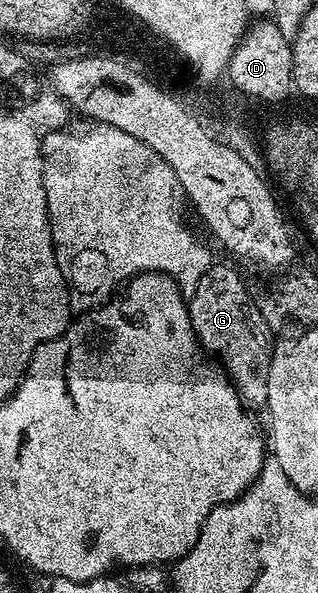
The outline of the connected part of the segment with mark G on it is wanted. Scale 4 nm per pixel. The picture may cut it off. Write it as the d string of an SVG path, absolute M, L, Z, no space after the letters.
M213 263L190 291L187 303L192 330L201 350L219 362L240 392L245 406L263 406L268 399L267 376L270 373L274 333L254 297L252 301L243 279L230 266Z

